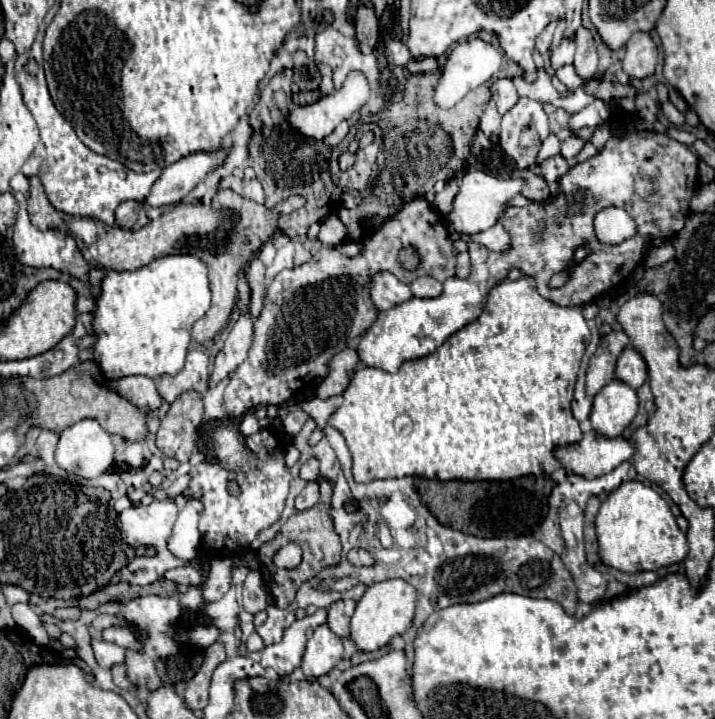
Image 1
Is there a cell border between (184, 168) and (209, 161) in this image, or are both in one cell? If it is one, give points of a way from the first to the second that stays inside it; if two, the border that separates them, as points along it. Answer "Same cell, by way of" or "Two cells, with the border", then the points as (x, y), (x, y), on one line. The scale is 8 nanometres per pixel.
Same cell, by way of (197, 165)

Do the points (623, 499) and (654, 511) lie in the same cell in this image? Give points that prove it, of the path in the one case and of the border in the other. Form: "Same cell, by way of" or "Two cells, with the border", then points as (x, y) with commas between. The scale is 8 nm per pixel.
Same cell, by way of (635, 509)

